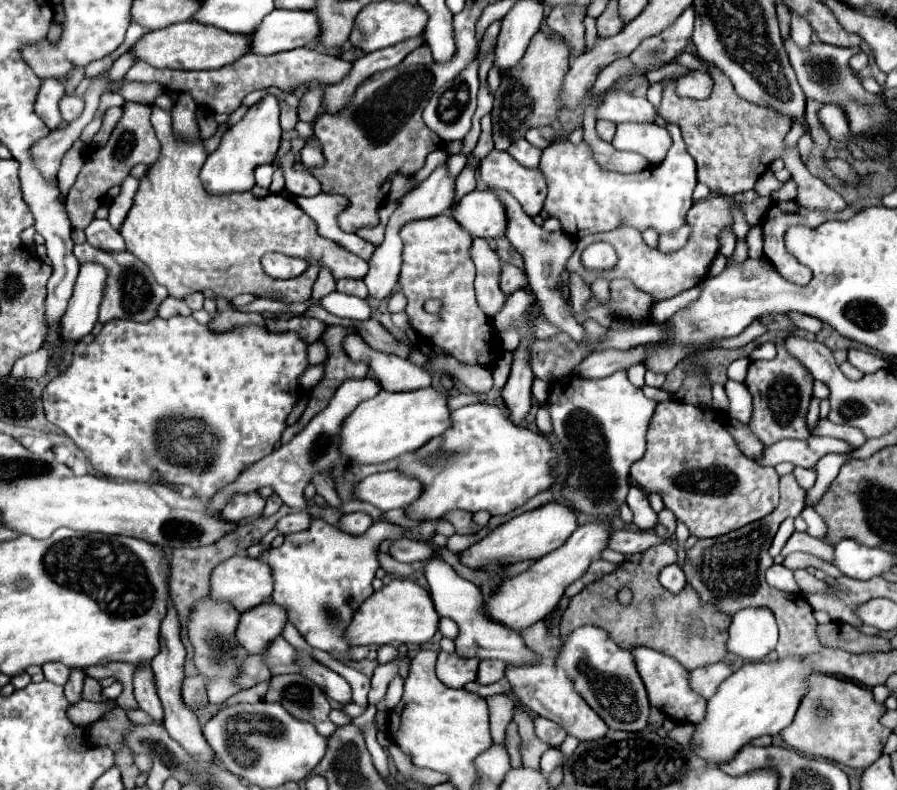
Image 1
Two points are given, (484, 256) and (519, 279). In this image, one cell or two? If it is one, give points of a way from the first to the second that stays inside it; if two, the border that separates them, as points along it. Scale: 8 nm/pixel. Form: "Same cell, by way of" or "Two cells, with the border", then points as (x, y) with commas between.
Two cells, with the border (503, 263), (499, 277), (499, 285), (502, 289), (502, 292), (504, 292), (504, 294), (507, 295)

